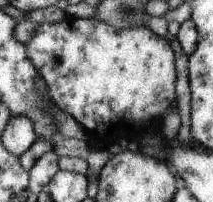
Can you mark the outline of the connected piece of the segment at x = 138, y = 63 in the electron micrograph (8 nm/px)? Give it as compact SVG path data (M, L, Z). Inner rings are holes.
M68 16L63 21L57 23L44 22L34 25L35 33L31 39L26 42L26 49L29 49L29 58L37 69L41 72L41 77L44 79L47 87L47 93L51 97L51 101L64 113L71 115L74 120L78 121L87 131L88 135L96 137L104 147L116 143L121 138L126 137L136 146L142 135L146 132L149 136L154 132L161 131L160 115L170 107L170 103L174 101L174 81L176 81L176 69L174 69L174 52L172 47L168 45L168 39L164 36L158 36L152 33L150 28L142 26L128 27L128 29L116 29L113 25L108 25L103 21L98 21L94 18L78 18Z

